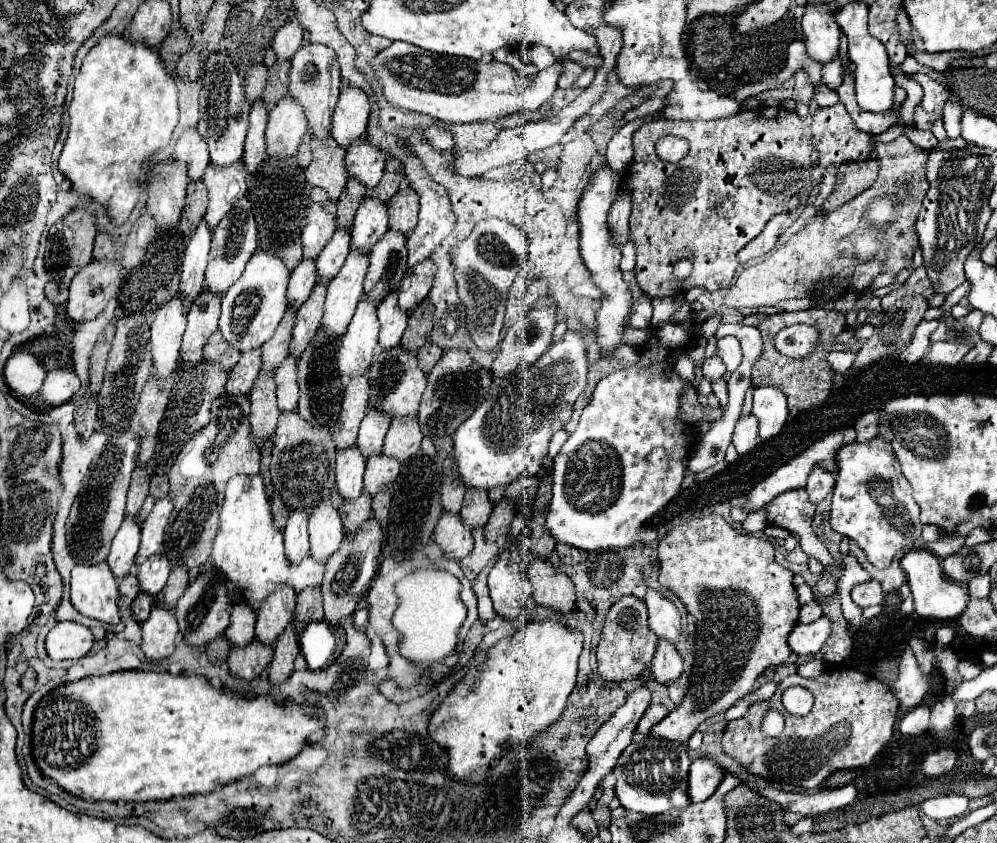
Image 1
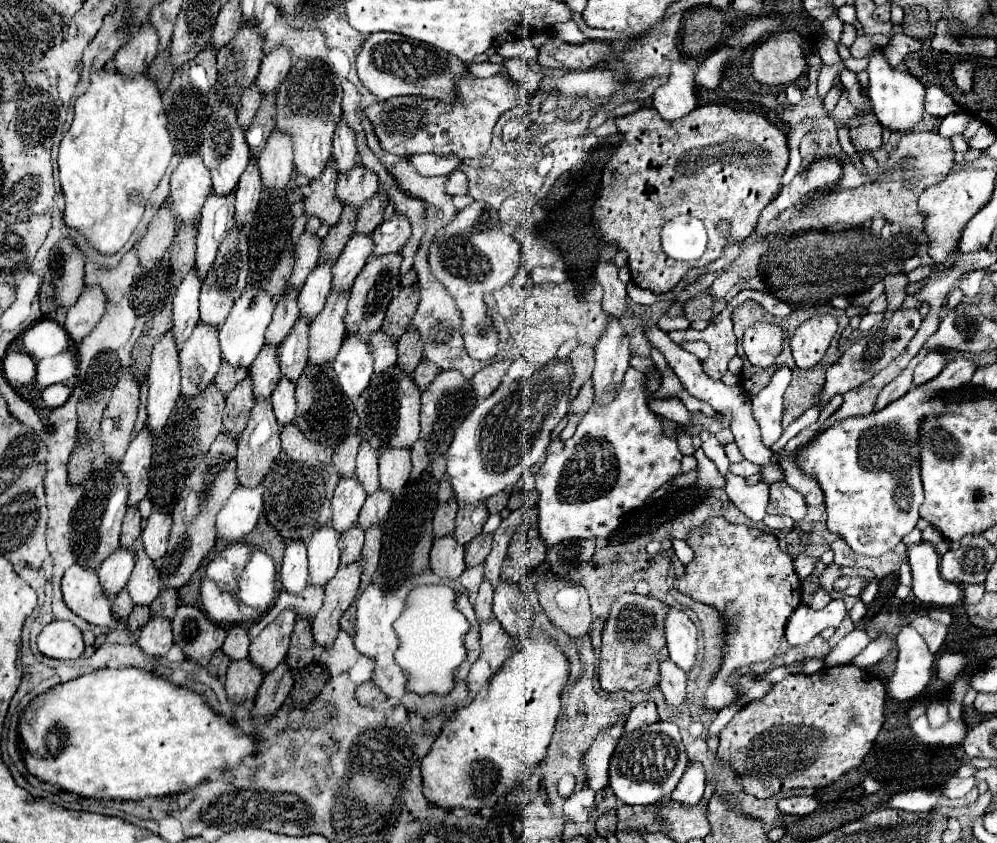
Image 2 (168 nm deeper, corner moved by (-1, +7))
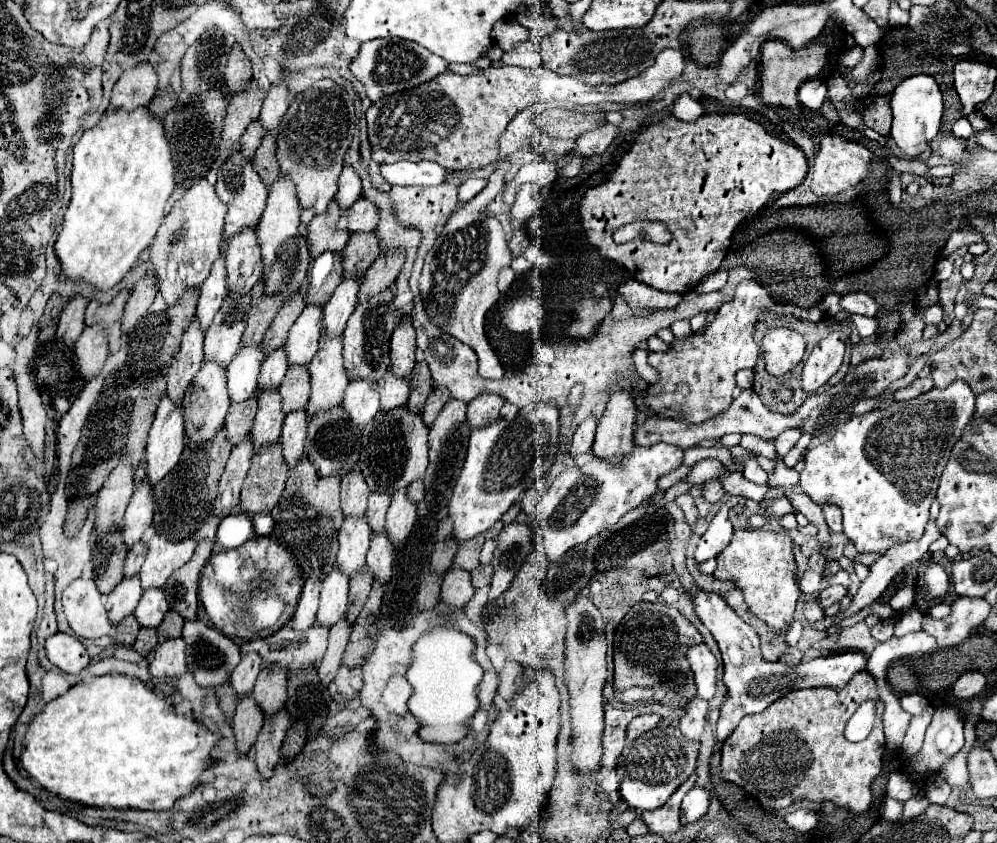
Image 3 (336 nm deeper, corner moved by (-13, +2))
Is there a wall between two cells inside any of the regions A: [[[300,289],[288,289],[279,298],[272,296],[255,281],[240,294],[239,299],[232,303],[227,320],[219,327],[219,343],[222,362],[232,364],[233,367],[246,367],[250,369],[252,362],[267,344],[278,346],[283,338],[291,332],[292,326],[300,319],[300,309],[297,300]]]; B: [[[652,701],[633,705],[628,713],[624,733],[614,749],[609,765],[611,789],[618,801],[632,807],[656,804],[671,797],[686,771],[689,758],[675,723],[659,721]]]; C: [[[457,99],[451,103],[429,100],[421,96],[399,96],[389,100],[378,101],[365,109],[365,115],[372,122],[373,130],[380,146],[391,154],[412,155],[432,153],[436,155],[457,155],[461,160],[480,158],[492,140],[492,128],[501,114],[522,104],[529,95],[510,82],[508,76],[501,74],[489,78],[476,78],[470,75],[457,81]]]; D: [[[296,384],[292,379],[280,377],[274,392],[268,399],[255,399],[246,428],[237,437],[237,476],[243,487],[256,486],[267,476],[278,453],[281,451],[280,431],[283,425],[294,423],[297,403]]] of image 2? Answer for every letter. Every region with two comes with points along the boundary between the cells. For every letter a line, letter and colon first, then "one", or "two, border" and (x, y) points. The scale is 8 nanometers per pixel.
A: two, border (276, 298), (271, 322), (264, 332), (265, 342)
B: two, border (659, 721), (649, 723), (630, 732), (624, 732)
C: one
D: two, border (271, 397), (273, 414), (282, 425)

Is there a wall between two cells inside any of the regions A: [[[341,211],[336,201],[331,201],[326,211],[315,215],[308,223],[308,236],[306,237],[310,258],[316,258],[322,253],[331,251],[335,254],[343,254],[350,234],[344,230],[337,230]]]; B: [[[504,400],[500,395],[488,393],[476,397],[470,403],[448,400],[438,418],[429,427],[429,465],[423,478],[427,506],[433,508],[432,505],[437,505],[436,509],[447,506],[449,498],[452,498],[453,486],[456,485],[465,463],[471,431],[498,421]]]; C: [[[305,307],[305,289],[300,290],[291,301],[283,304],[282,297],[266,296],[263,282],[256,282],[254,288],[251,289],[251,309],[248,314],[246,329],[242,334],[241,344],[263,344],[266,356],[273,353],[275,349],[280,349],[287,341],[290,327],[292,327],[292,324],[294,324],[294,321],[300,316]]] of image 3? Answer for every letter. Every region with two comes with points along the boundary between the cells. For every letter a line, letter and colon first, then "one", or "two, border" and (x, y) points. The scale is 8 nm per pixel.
A: one
B: two, border (467, 403), (465, 420), (473, 428)
C: two, border (283, 304), (269, 323), (263, 335), (263, 343)

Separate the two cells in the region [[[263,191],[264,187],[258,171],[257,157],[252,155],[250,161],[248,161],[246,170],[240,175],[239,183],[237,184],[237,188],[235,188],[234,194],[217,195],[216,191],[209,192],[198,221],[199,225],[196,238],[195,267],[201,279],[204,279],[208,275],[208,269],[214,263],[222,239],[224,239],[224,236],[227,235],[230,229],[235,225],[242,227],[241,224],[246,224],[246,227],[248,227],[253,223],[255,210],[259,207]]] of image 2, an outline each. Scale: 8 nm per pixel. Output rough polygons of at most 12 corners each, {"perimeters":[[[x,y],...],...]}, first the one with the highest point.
{"perimeters":[[[252,155],[234,191],[235,225],[253,223],[263,191]],[[209,192],[199,218],[195,267],[208,275],[235,226],[234,194]]]}

